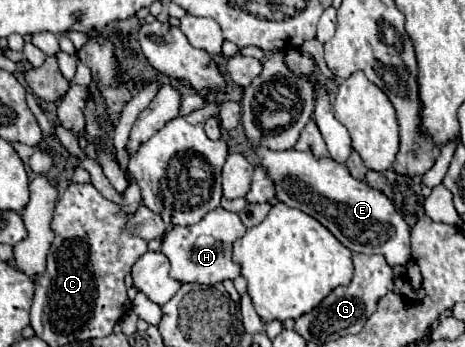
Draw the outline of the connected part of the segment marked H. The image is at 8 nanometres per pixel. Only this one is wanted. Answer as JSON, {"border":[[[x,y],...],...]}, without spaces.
{"border":[[[221,206],[213,212],[205,214],[197,224],[193,226],[173,226],[163,234],[159,252],[169,258],[171,264],[171,278],[175,278],[181,284],[195,282],[195,284],[217,284],[223,280],[235,280],[239,276],[239,266],[231,260],[231,246],[237,238],[245,234],[245,226],[241,224],[239,216],[233,212],[223,210]]]}

